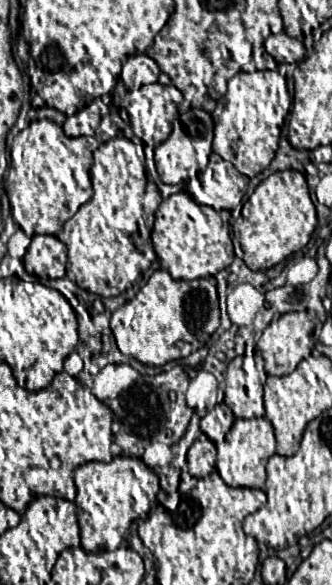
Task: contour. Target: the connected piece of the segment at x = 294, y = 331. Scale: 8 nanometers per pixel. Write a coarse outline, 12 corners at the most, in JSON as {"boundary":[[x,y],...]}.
{"boundary":[[306,311],[272,321],[257,349],[268,375],[288,375],[314,349]]}

